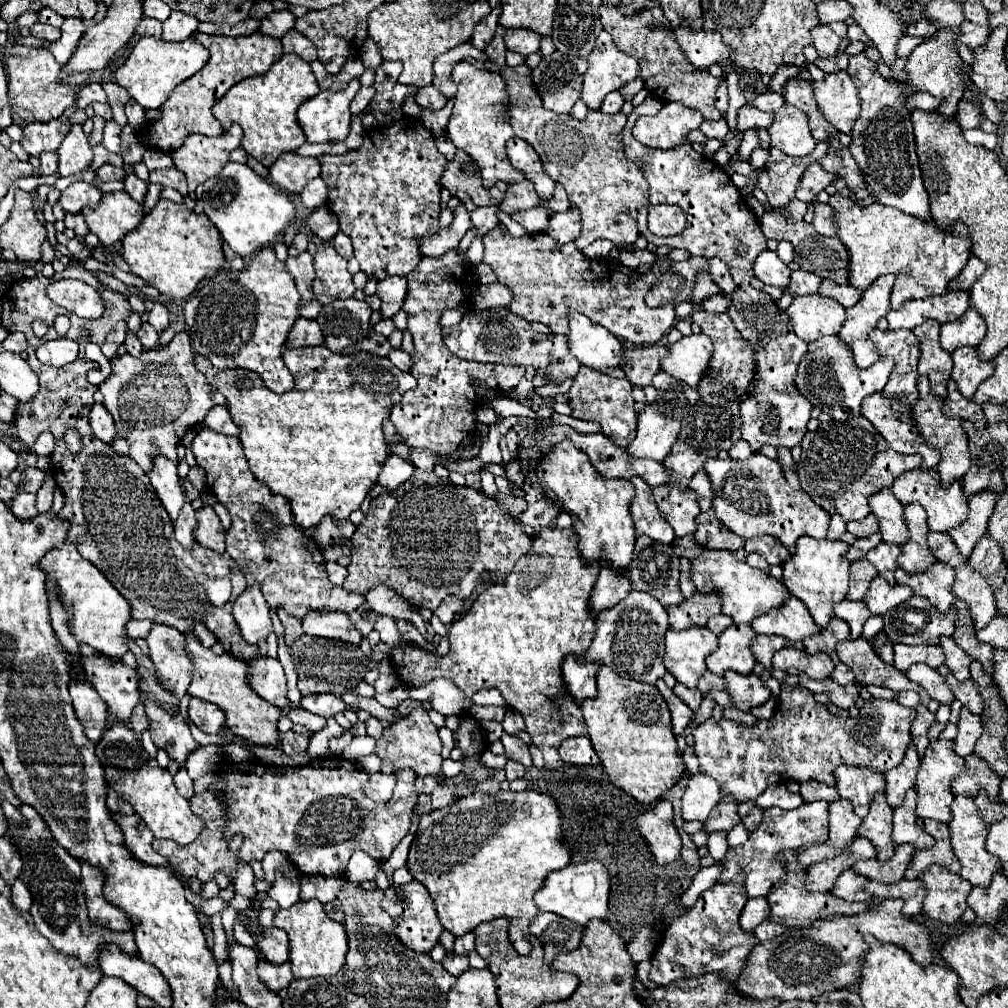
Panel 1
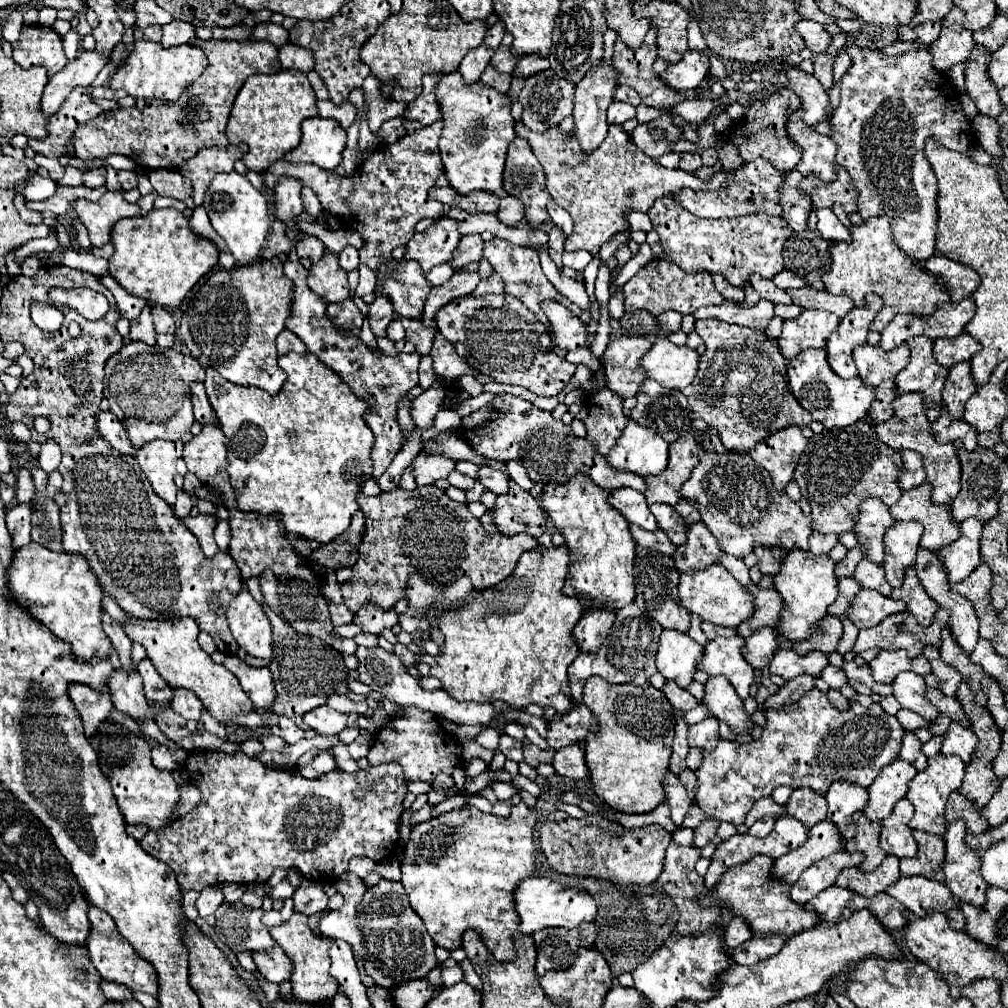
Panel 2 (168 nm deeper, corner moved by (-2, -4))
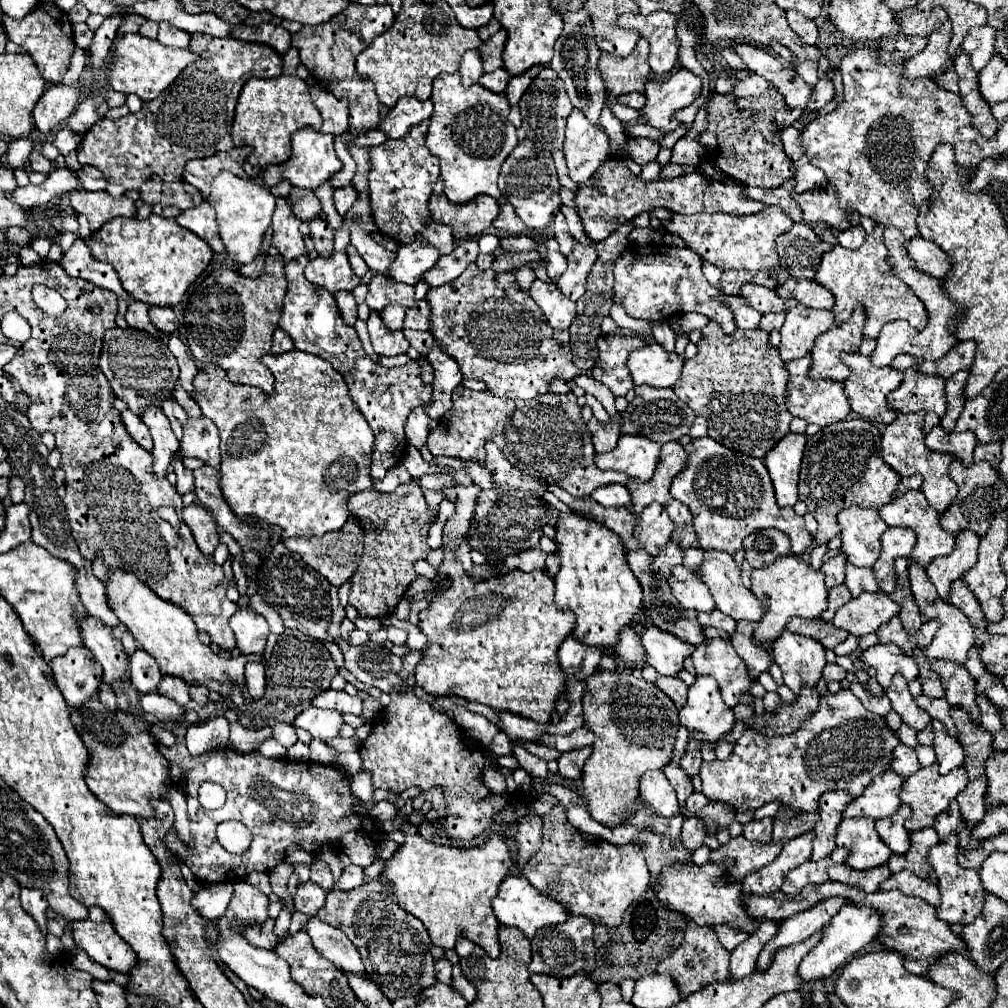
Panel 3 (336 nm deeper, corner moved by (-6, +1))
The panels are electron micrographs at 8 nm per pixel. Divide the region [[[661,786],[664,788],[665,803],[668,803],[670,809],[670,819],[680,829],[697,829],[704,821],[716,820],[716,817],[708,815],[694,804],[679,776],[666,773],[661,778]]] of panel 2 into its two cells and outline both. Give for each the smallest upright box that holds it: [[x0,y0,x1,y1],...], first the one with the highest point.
[[661,773,694,826],[679,804,716,829]]

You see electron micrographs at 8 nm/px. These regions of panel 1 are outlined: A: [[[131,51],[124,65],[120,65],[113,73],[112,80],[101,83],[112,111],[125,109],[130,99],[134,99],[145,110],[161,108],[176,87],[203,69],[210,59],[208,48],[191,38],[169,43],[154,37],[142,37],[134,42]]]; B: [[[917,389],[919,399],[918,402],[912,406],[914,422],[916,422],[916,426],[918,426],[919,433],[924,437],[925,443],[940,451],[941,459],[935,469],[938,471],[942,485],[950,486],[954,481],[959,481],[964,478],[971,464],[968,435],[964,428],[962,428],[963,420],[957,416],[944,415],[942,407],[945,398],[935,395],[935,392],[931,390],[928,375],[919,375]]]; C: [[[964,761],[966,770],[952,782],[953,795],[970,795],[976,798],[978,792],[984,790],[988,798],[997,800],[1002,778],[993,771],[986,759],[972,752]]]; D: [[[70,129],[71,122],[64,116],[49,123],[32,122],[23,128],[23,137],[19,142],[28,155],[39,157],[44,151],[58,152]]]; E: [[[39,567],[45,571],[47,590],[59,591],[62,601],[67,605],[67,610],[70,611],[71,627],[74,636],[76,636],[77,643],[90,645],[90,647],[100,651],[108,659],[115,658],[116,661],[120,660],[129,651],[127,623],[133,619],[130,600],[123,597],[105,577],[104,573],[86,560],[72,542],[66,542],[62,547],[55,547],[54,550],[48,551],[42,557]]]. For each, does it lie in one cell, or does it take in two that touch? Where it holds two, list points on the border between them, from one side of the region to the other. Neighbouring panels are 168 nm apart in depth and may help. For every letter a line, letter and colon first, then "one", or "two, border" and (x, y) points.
A: two, border (112, 80), (123, 87), (131, 98)
B: one
C: one
D: one
E: one

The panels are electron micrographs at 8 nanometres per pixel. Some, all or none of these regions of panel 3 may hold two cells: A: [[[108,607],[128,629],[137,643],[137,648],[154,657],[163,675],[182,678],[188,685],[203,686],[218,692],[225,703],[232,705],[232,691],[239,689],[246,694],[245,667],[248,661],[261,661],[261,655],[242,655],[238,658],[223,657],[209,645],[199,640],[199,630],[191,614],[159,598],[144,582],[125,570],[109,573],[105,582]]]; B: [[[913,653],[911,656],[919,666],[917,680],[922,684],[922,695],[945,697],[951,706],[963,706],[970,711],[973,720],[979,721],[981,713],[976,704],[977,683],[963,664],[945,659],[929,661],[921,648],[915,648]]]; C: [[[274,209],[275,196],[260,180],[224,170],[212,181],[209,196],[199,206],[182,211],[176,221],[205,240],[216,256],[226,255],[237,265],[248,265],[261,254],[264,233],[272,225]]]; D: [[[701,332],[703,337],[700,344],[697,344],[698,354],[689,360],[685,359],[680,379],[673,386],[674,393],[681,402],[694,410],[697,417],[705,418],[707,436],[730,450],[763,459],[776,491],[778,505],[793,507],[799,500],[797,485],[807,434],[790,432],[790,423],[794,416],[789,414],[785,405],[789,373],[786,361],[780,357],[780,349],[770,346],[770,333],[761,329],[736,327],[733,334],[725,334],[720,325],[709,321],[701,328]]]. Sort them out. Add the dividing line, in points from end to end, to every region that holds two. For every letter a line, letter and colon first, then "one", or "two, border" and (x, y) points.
A: one
B: two, border (930, 661), (929, 665), (941, 679), (945, 696)
C: two, border (204, 198), (214, 210), (216, 226), (220, 239), (223, 242), (224, 254)
D: two, border (790, 432), (786, 433), (763, 458)

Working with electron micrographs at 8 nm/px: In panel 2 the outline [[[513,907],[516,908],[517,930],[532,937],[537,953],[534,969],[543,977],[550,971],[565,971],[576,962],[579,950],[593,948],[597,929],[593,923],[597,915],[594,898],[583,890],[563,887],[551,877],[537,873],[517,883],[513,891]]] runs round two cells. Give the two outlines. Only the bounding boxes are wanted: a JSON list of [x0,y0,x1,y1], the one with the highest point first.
[[513,872,597,936],[532,922,597,977]]

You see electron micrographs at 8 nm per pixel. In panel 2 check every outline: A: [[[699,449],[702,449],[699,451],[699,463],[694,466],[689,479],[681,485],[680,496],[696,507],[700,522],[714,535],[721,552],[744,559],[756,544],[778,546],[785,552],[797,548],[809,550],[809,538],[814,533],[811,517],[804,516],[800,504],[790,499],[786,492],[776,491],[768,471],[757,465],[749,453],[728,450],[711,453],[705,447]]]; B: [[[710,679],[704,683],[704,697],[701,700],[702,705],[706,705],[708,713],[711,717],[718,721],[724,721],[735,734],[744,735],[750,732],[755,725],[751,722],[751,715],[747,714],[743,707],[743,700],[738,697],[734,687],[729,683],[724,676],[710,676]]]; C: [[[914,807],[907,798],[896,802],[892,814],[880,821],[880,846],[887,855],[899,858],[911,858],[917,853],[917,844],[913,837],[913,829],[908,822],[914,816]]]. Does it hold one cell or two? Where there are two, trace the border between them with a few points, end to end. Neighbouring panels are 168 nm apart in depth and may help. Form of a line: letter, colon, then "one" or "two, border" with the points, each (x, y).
A: one
B: one
C: one

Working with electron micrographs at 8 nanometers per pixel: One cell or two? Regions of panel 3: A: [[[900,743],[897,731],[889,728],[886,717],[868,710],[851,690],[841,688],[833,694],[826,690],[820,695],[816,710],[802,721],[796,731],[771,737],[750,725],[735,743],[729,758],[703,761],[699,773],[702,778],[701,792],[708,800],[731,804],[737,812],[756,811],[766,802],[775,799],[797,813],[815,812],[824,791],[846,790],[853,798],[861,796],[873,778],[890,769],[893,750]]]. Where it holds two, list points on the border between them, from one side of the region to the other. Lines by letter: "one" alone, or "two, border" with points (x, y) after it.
A: one

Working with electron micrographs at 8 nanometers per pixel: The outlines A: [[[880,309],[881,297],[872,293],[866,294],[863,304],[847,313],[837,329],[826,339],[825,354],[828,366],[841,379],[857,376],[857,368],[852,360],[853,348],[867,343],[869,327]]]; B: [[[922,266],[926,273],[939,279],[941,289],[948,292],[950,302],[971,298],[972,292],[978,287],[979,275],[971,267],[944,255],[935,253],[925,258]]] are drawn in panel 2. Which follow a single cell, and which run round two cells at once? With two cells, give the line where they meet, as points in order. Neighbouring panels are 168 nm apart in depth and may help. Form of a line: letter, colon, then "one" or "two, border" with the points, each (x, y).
A: one
B: one

